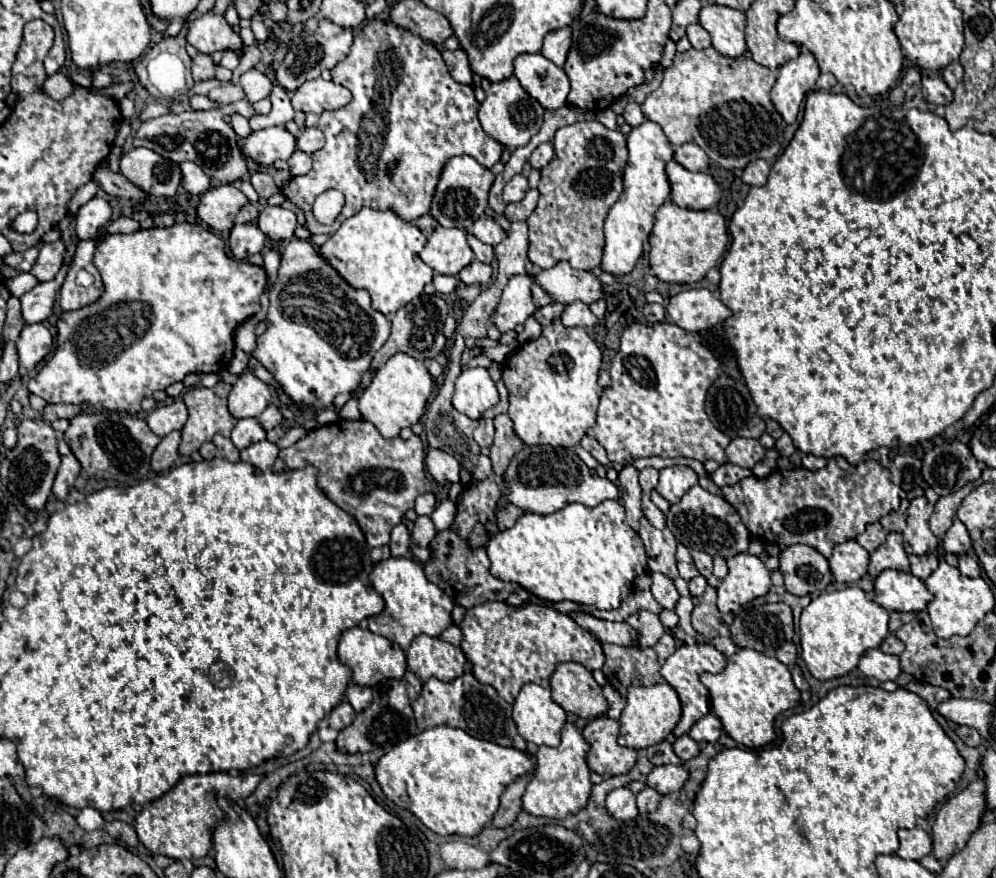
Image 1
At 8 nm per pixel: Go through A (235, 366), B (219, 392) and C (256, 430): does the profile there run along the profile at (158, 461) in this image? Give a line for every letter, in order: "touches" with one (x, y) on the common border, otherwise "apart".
A: apart
B: touches (179, 444)
C: apart

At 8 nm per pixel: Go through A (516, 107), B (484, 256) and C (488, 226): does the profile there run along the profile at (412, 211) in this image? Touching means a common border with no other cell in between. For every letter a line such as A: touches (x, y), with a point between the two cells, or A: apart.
A: touches (483, 128)
B: apart
C: apart

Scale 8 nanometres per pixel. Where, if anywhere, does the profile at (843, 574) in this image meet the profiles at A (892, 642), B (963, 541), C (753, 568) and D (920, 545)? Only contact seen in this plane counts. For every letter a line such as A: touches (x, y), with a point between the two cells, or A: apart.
A: apart
B: apart
C: apart
D: apart

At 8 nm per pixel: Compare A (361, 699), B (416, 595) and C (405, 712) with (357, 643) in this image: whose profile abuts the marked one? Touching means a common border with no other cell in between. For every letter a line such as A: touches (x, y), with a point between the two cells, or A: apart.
A: touches (360, 685)
B: touches (389, 640)
C: touches (390, 678)

